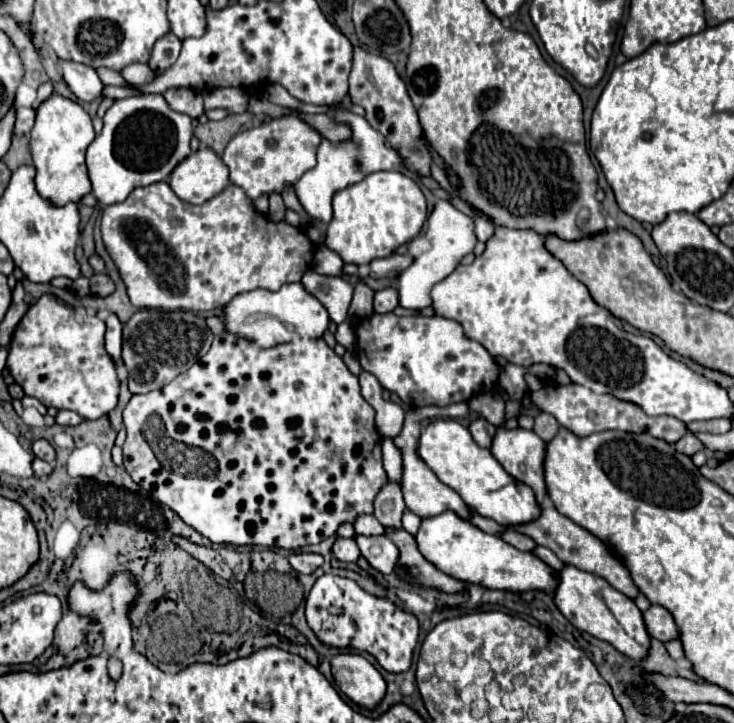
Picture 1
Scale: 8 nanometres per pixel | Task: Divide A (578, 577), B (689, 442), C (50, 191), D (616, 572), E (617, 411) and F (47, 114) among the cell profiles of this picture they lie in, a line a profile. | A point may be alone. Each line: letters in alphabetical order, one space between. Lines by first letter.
A
B
C F
D
E

